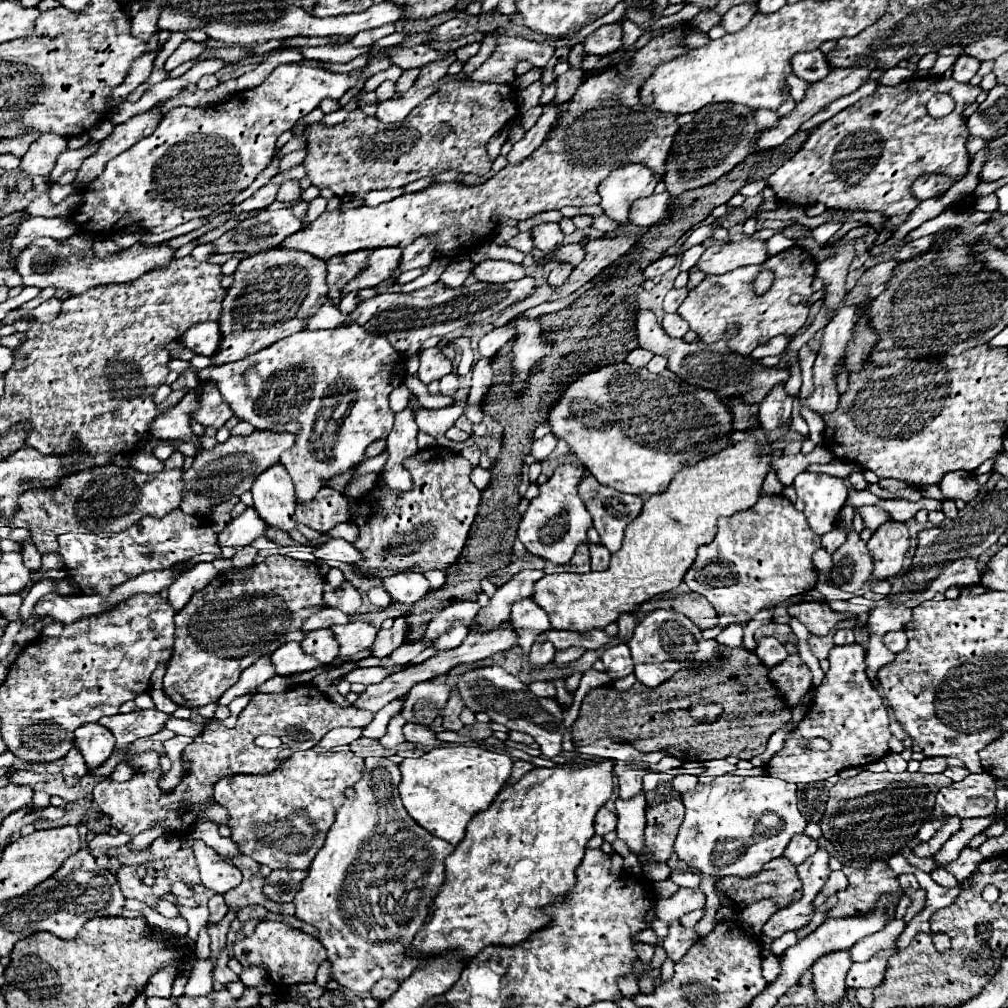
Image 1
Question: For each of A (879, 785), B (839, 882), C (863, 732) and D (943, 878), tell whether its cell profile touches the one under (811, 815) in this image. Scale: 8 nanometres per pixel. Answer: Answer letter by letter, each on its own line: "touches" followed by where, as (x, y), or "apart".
A: touches (825, 804)
B: apart
C: touches (812, 783)
D: apart

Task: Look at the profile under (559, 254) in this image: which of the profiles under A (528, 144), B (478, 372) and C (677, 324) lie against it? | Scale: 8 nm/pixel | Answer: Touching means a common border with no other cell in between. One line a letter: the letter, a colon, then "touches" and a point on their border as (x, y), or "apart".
A: apart
B: apart
C: apart

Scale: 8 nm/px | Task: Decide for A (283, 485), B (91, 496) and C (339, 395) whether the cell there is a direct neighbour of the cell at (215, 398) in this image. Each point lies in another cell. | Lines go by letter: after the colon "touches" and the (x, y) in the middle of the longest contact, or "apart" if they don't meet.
A: apart
B: apart
C: touches (222, 396)

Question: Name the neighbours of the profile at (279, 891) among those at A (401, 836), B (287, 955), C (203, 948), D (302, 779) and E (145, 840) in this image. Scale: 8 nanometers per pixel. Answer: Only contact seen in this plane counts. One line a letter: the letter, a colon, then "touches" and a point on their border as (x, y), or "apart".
A: touches (301, 885)
B: apart
C: apart
D: touches (290, 868)
E: apart

